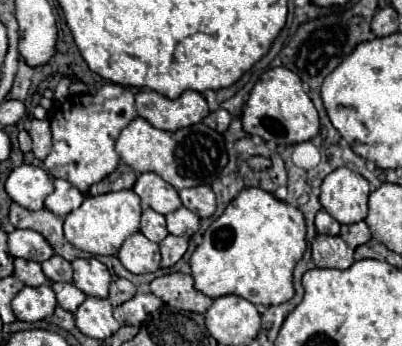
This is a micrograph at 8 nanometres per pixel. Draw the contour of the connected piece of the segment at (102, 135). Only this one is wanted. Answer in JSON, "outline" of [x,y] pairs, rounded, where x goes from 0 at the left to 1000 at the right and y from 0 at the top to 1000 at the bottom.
{"outline":[[[261,240],[239,275],[174,275],[124,344],[134,431],[109,465],[114,494],[129,512],[174,523],[189,546],[214,558],[224,535],[249,529],[294,483],[299,454],[284,436],[289,396],[338,338],[333,269],[318,251]]]}

